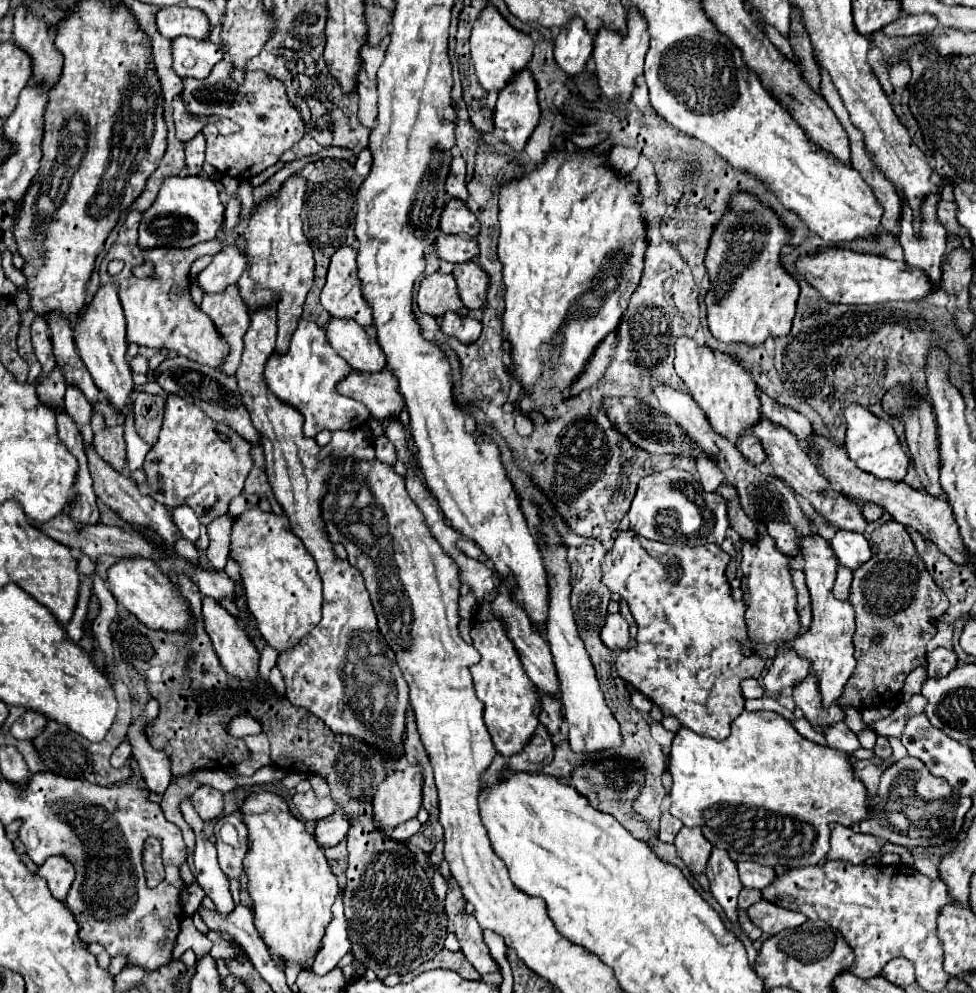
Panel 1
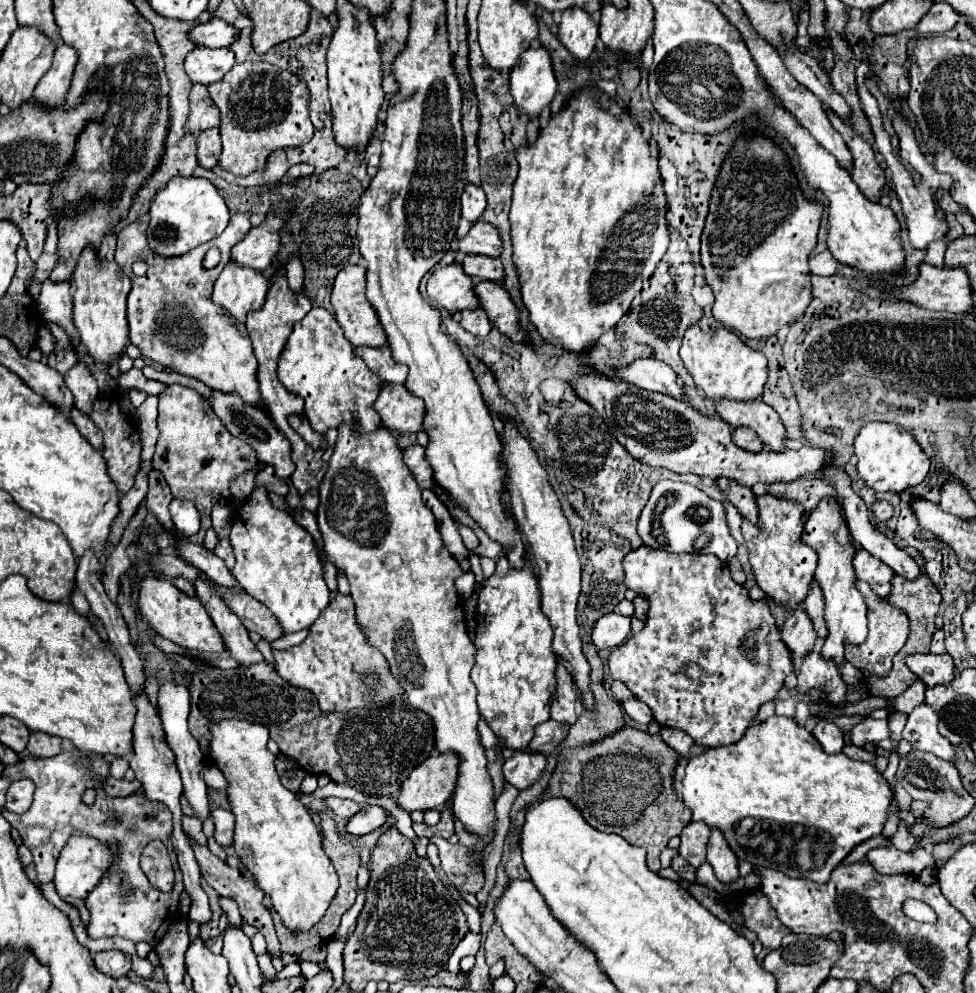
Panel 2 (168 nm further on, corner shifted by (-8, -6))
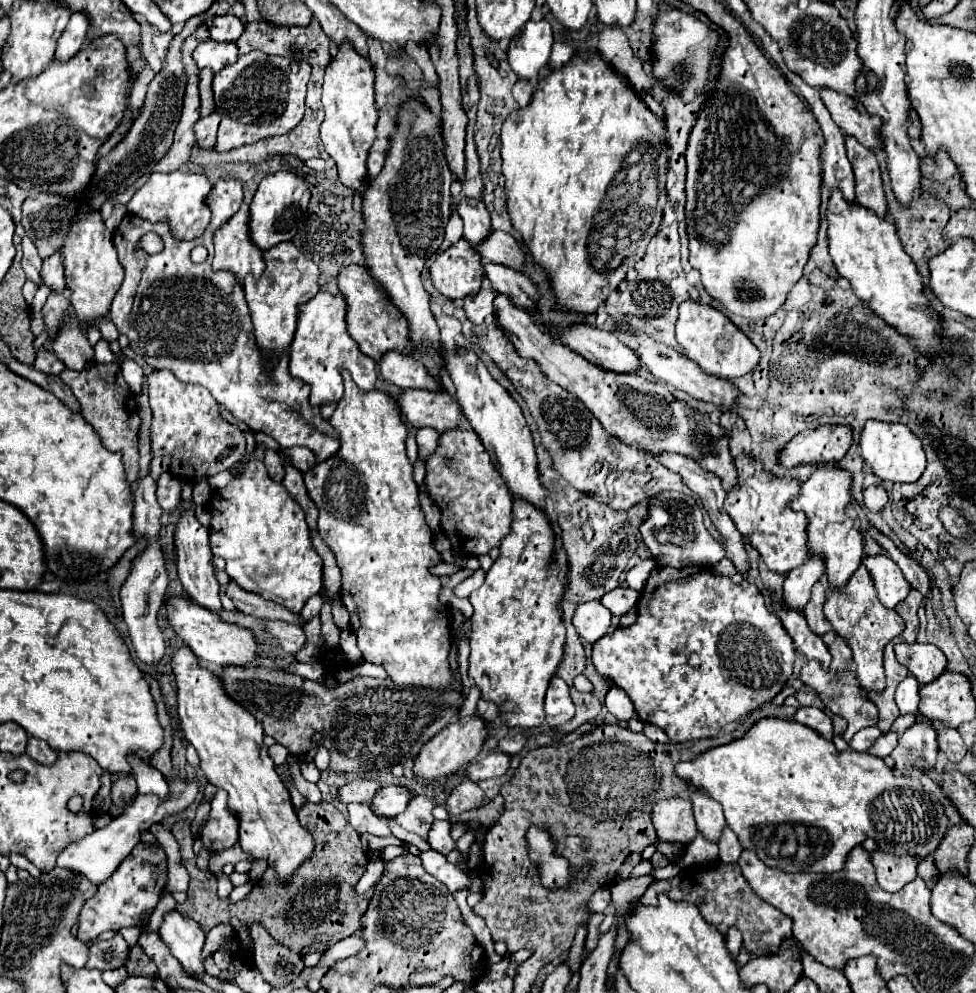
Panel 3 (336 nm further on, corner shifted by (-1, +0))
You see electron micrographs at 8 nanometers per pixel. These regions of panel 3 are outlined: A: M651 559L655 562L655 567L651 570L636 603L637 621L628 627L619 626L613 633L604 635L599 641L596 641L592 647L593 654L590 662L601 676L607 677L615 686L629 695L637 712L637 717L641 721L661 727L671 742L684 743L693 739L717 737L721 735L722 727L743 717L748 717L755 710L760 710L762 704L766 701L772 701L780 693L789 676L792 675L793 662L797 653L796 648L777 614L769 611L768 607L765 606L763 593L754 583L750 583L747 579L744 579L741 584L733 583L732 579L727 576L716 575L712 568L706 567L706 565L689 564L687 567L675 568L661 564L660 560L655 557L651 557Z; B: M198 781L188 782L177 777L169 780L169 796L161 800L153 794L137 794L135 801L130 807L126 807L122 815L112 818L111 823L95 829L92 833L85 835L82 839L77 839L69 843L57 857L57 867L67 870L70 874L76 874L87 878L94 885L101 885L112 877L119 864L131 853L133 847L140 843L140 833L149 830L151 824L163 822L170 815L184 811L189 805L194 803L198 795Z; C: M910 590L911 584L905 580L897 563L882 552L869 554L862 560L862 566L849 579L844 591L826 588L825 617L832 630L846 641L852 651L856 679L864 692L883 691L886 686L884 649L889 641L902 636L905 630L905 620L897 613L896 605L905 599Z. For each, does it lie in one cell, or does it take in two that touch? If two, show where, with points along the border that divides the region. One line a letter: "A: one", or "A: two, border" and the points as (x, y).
A: one
B: one
C: two, border (862, 566), (873, 583), (877, 600), (882, 605), (895, 608)

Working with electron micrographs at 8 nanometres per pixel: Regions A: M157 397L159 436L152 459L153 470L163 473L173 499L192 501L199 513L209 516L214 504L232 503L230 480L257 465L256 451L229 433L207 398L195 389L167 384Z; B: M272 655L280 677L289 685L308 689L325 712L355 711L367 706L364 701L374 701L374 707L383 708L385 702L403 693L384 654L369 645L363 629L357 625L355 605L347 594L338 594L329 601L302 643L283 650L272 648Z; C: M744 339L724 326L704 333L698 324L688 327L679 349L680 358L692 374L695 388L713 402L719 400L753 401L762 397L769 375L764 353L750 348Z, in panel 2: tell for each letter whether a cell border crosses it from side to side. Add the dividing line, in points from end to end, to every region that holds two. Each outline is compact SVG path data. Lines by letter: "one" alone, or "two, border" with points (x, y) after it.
A: one
B: one
C: one

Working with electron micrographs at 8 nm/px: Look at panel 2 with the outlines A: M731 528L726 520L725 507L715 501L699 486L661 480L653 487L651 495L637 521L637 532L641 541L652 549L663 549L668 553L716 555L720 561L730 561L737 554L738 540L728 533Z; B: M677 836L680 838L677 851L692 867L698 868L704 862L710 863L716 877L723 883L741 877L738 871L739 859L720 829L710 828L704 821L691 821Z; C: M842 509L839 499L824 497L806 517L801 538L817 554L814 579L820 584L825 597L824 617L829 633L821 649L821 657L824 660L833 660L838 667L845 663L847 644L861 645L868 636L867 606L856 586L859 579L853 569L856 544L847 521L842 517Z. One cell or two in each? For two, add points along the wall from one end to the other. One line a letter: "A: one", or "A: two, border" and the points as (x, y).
A: one
B: two, border (711, 828), (706, 845), (706, 861)
C: one

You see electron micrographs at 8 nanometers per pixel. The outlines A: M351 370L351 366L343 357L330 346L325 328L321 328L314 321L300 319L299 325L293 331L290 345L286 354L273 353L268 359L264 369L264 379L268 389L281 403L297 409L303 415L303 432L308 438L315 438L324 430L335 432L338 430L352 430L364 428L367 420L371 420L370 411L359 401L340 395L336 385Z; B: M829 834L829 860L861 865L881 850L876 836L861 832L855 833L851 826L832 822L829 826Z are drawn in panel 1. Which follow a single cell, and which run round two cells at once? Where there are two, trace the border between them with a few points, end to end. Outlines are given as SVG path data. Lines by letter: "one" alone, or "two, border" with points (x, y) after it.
A: one
B: one

